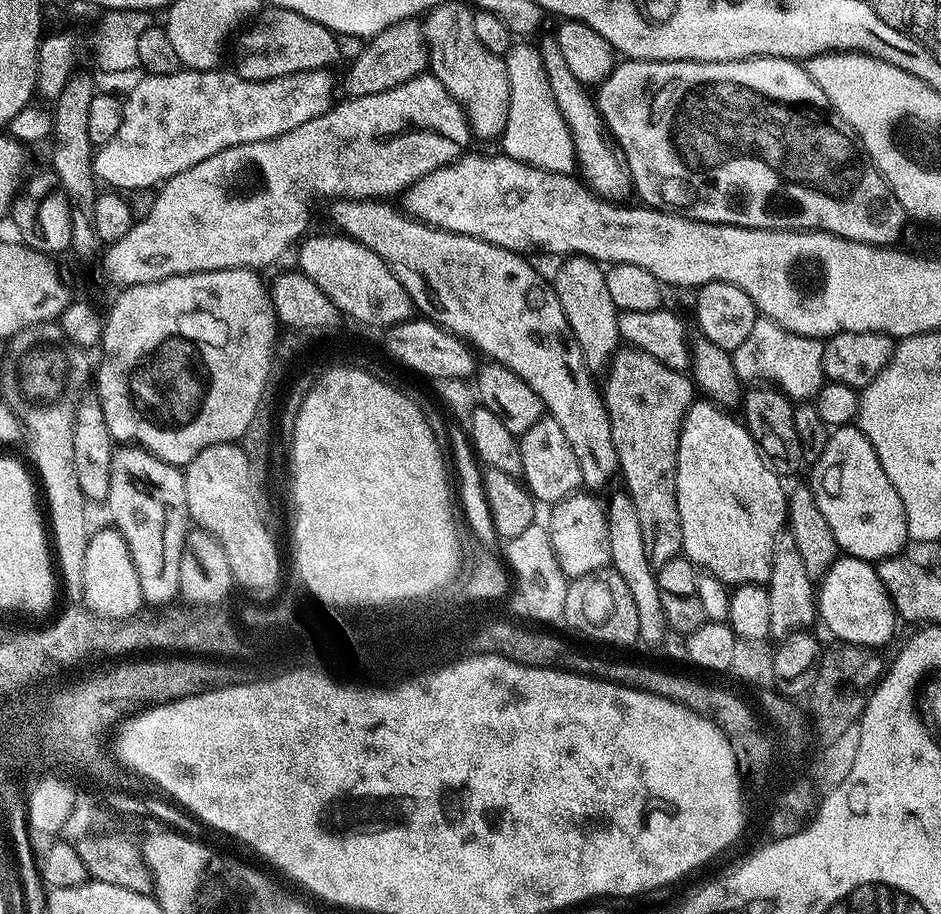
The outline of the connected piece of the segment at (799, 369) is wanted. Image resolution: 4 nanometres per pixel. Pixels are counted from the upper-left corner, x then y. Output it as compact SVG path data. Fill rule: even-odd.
M757 315L750 335L731 352L734 370L744 382L767 382L793 402L812 402L826 383L822 370L824 340L786 330L768 316ZM752 380L752 381L748 381Z

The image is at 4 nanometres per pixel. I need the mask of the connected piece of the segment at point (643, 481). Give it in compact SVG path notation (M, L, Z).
M631 346L617 351L607 371L608 382L602 386L604 405L608 408L608 417L614 438L614 450L620 463L619 475L624 476L623 487L638 510L638 522L642 522L642 542L646 542L646 558L653 569L660 569L681 555L682 518L678 518L678 494L676 493L676 459L680 441L680 424L694 399L694 384L687 375L662 366L650 354Z

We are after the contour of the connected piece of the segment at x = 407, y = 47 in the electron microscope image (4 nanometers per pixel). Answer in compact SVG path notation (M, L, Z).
M417 19L392 24L386 30L371 37L362 52L349 63L344 80L345 92L349 97L369 96L384 93L421 75L428 66L428 50L424 41L421 23Z

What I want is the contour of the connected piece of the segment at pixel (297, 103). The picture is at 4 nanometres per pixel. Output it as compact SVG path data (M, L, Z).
M181 70L161 76L141 75L128 100L126 96L123 101L124 113L118 134L95 149L92 169L97 181L112 190L155 189L174 174L182 174L182 170L190 170L190 166L206 162L206 158L210 158L210 154L218 154L218 150L259 140L272 140L292 132L302 126L302 122L310 122L310 118L318 118L330 107L328 95L332 92L332 76L328 70L295 72L262 82L242 78L234 70L220 71Z

